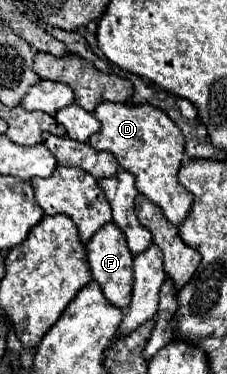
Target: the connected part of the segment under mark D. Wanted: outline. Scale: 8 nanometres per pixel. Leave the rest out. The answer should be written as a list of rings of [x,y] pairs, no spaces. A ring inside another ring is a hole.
[[[100,103],[94,115],[102,123],[102,129],[88,139],[90,147],[112,153],[120,167],[136,177],[136,189],[158,205],[172,225],[182,225],[190,213],[192,195],[178,183],[178,169],[184,159],[184,137],[176,123],[152,105]]]

